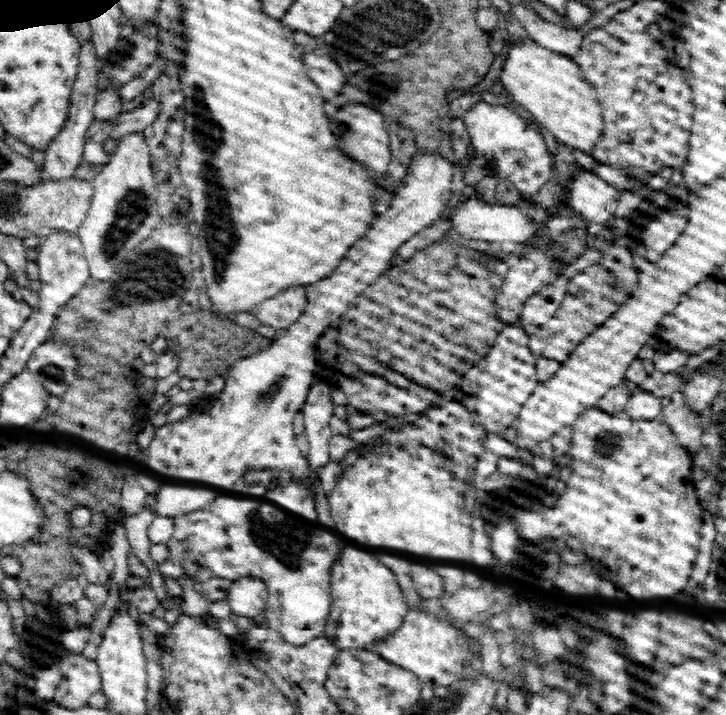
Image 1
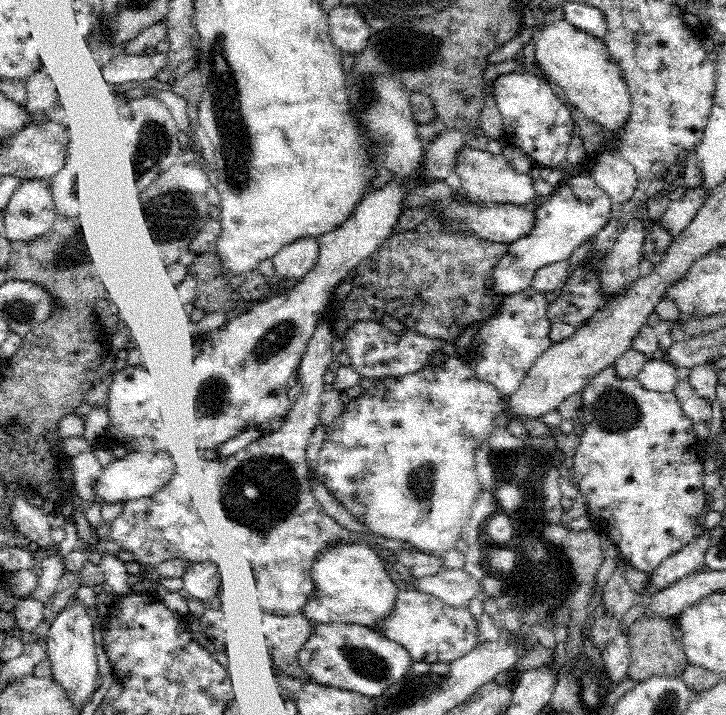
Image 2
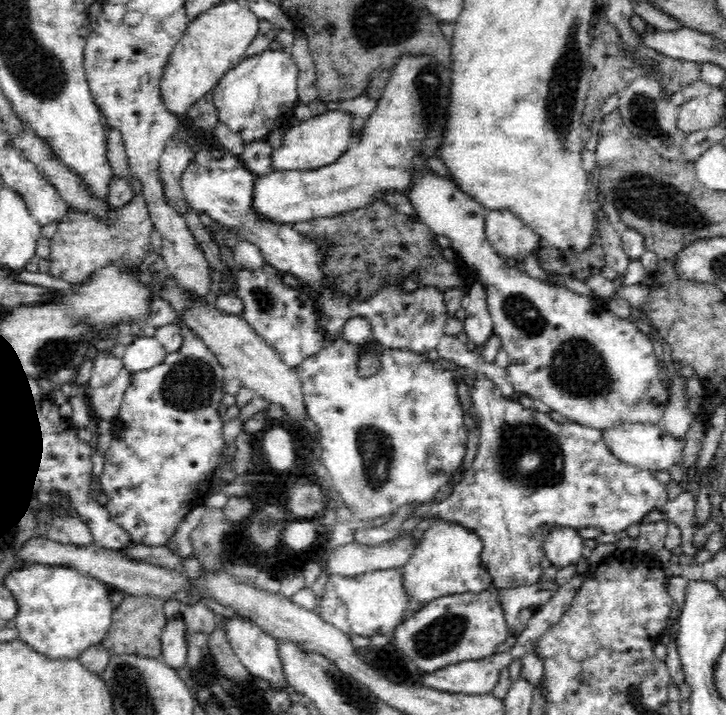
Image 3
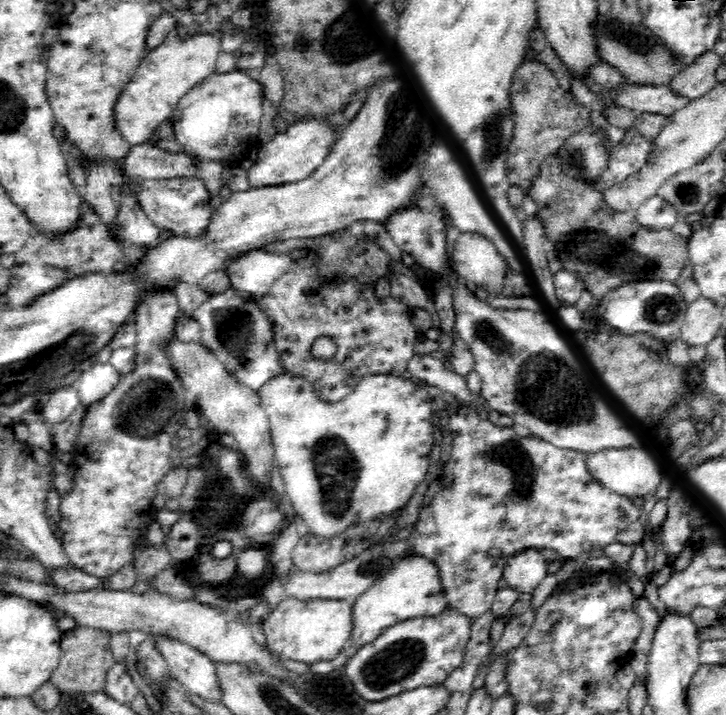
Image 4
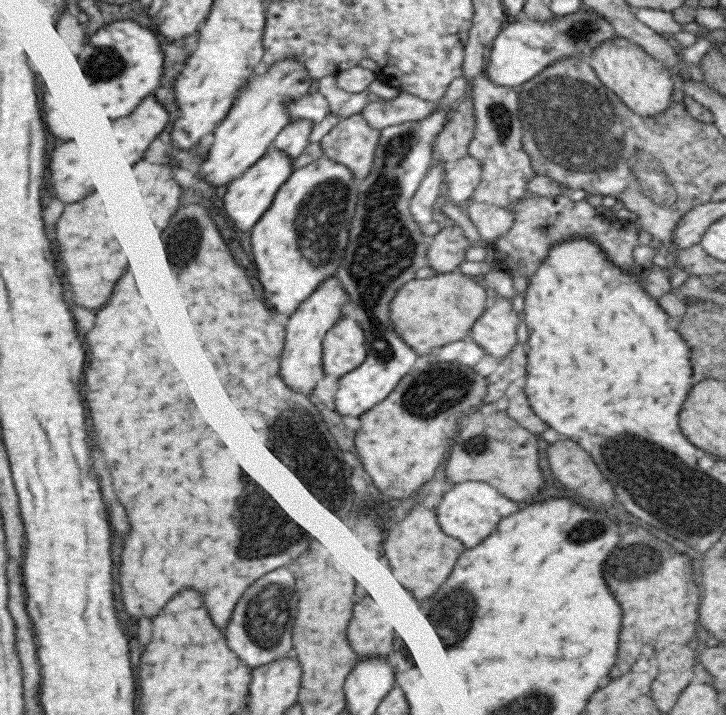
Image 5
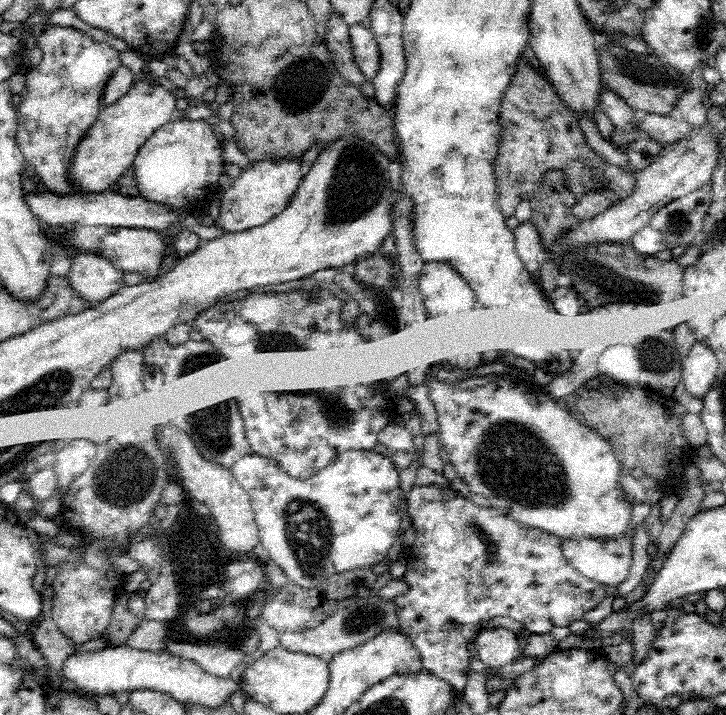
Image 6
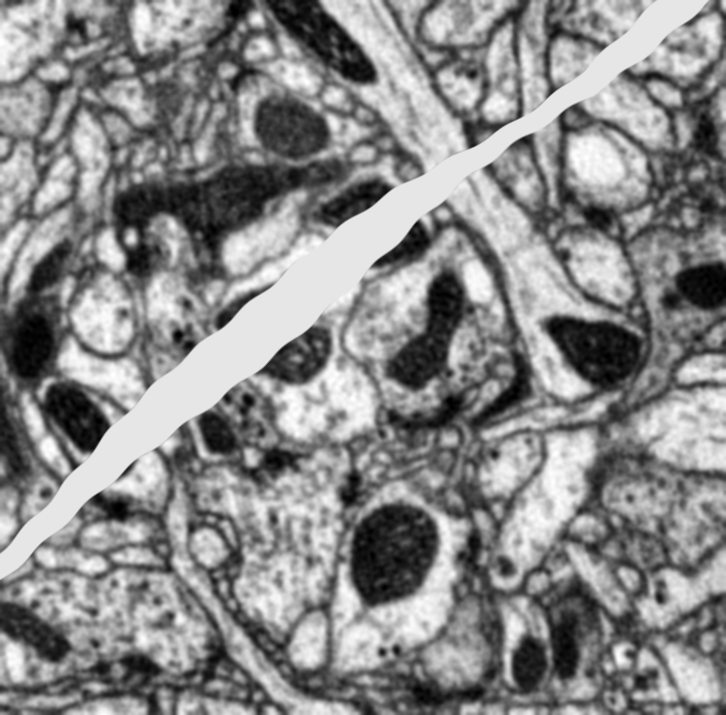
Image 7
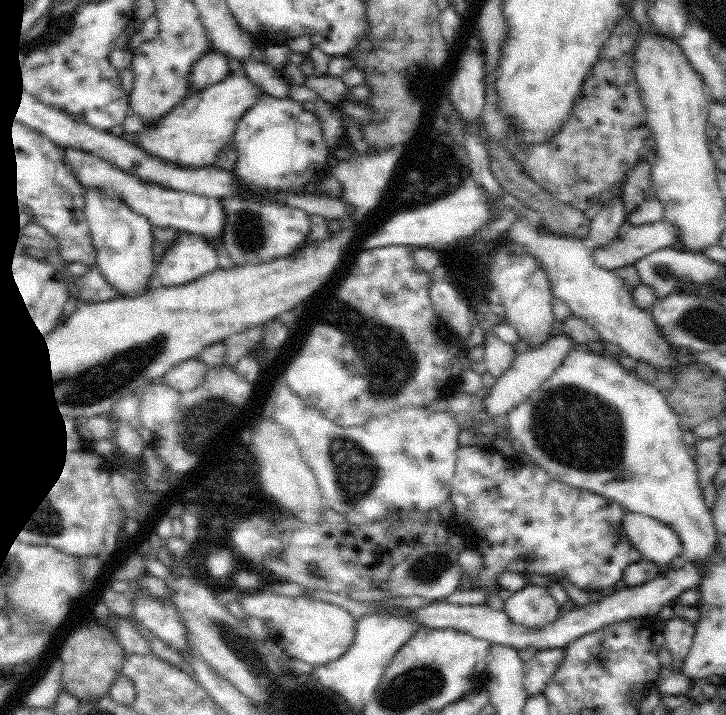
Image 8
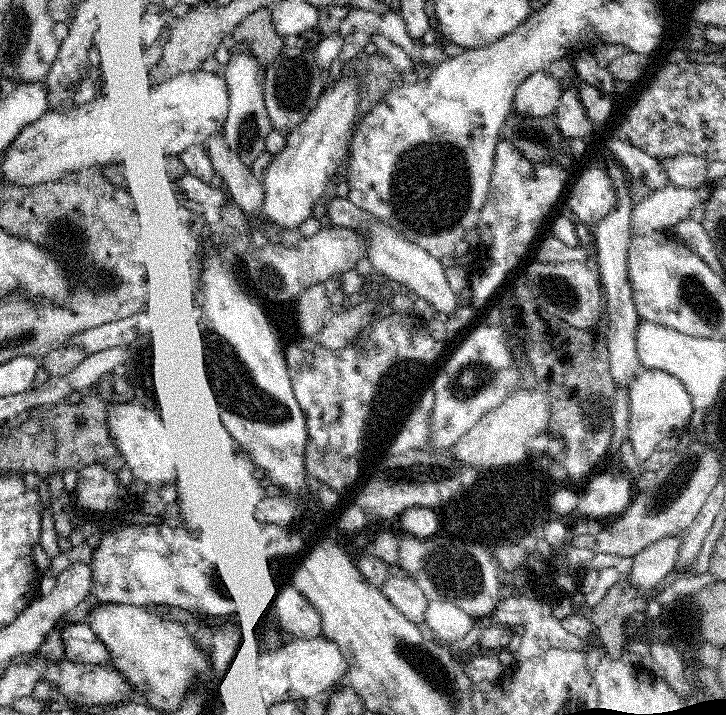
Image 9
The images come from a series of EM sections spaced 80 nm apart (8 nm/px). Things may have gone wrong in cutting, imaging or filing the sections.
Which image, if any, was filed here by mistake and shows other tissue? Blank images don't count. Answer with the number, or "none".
5

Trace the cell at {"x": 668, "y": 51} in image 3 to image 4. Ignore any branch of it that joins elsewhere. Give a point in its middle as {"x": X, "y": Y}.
{"x": 655, "y": 99}

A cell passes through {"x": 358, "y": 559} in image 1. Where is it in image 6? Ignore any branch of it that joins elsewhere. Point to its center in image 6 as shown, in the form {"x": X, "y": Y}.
{"x": 350, "y": 672}

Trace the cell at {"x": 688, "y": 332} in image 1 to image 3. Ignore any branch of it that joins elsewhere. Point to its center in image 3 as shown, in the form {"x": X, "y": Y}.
{"x": 83, "y": 245}

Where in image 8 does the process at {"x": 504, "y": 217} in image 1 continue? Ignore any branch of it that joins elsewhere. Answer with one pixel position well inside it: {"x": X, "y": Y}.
{"x": 374, "y": 183}

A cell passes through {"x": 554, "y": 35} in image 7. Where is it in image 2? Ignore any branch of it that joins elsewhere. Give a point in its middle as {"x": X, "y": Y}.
{"x": 581, "y": 66}

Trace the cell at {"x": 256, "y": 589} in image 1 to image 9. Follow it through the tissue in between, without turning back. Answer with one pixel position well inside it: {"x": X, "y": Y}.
{"x": 590, "y": 194}

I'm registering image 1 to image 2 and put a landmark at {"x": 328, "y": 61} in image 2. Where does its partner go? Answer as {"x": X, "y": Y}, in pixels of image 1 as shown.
{"x": 309, "y": 104}

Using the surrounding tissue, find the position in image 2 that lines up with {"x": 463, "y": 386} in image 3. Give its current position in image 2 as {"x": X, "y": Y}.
{"x": 325, "y": 417}

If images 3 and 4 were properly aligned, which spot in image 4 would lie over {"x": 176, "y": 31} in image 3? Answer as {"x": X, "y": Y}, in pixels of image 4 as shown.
{"x": 139, "y": 54}

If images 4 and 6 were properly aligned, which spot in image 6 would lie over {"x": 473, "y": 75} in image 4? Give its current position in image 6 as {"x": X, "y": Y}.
{"x": 472, "y": 84}

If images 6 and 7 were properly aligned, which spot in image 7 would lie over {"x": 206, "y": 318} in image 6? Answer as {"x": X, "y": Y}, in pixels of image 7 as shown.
{"x": 460, "y": 227}

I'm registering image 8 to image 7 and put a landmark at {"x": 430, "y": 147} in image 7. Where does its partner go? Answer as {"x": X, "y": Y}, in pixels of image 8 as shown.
{"x": 252, "y": 299}

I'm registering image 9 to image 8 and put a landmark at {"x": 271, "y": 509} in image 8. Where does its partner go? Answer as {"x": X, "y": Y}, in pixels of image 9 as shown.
{"x": 538, "y": 452}

